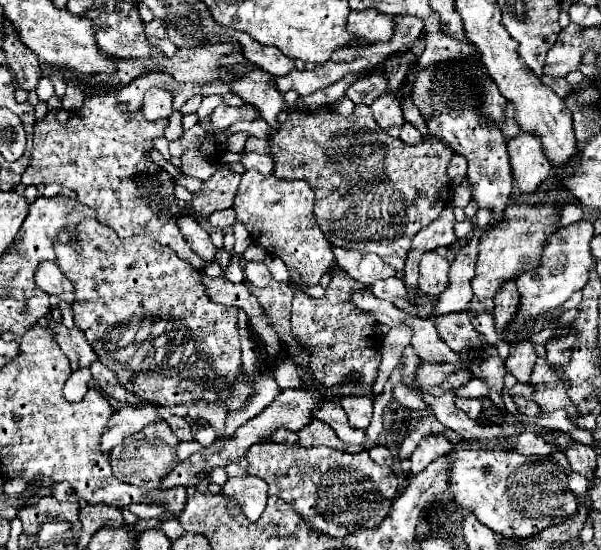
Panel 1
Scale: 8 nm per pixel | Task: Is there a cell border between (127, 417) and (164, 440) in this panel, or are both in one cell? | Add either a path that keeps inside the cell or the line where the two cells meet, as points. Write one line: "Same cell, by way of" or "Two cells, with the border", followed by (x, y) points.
Two cells, with the border (109, 454), (127, 437), (138, 433), (143, 427), (158, 420)

